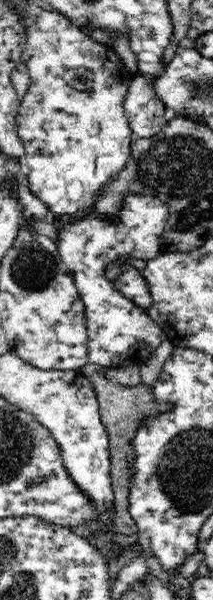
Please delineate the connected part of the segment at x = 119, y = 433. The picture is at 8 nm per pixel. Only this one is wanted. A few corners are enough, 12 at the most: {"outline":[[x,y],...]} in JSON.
{"outline":[[82,368],[110,434],[115,531],[139,531],[129,512],[135,437],[173,405],[140,383],[124,387]]}

